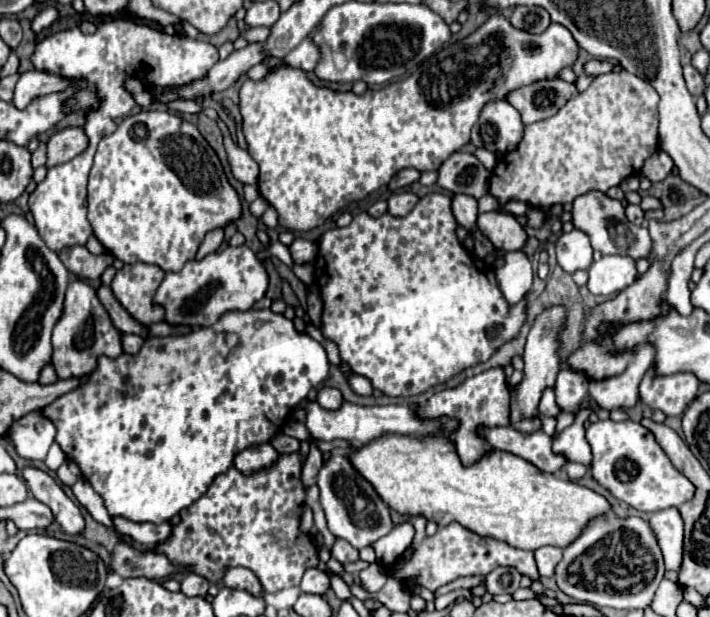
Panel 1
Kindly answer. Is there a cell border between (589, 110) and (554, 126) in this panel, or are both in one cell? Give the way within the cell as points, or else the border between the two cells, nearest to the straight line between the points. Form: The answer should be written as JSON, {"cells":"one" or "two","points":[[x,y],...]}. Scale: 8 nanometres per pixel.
{"cells":"one","points":[[586,98]]}

